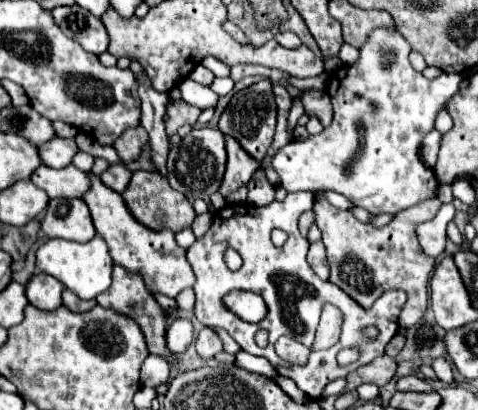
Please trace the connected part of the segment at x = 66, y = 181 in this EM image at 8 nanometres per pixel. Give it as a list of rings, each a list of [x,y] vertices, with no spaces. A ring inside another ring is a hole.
[[[38,166],[30,180],[46,190],[50,198],[80,198],[88,190],[88,178],[82,170],[76,166],[66,166],[60,170],[48,168],[48,166]]]

